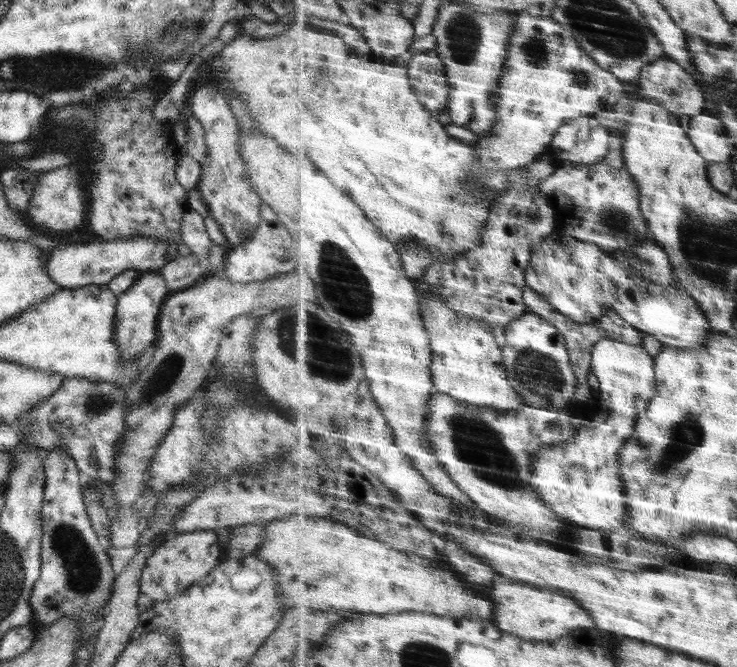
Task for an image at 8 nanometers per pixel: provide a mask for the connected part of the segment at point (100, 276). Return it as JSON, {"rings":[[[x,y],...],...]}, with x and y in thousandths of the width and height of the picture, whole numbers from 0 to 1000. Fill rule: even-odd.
{"rings":[[[182,355],[157,363],[134,361],[122,366],[81,364],[71,373],[62,391],[62,408],[73,426],[83,432],[103,433],[117,427],[147,427],[168,405],[217,408],[221,399],[236,387],[252,385],[255,372],[250,363],[223,363],[204,357]]]}

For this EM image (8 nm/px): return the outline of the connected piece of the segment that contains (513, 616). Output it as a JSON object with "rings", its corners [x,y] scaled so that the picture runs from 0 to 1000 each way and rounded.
{"rings":[[[680,870],[673,873],[666,894],[673,904],[670,934],[682,946],[723,961],[753,961],[773,952],[777,945],[807,942],[803,919],[784,898],[745,880]]]}

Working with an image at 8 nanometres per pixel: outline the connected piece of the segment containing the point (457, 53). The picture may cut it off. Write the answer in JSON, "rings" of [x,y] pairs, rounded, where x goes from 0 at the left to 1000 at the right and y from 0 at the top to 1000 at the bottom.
{"rings":[[[607,3],[597,12],[594,33],[589,39],[593,75],[608,99],[608,117],[613,127],[613,150],[608,159],[613,184],[631,189],[654,205],[665,202],[670,184],[676,181],[676,136],[703,21],[649,21],[632,12],[632,6]]]}

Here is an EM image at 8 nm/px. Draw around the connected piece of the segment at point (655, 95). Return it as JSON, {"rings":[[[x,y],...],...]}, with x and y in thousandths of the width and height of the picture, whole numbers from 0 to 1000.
{"rings":[[[898,87],[874,103],[867,118],[868,138],[860,141],[860,151],[879,150],[887,154],[896,154],[896,159],[917,169],[917,172],[942,177],[958,168],[958,139],[953,136],[953,129],[947,124],[947,118],[931,105],[931,100],[912,87]]]}

